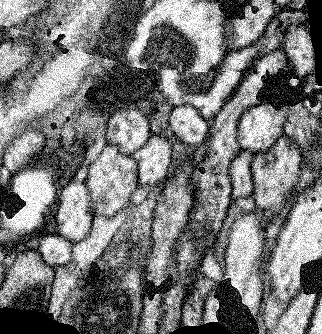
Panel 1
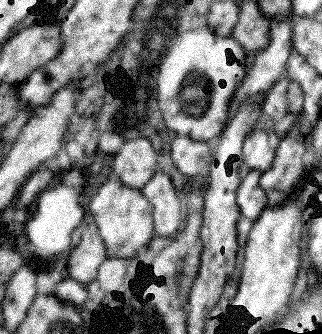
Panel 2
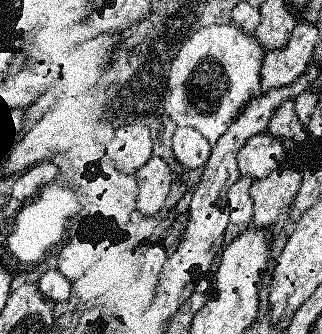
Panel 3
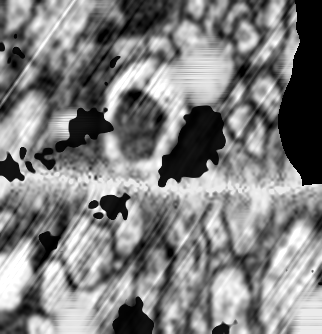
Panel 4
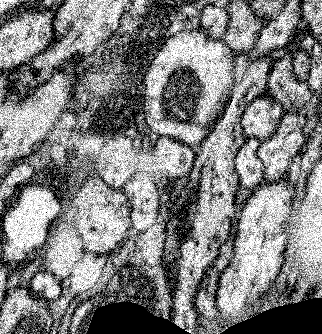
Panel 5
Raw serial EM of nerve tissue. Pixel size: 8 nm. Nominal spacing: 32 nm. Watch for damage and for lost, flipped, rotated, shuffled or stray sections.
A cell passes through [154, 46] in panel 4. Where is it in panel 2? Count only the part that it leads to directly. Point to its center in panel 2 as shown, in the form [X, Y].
[223, 17]

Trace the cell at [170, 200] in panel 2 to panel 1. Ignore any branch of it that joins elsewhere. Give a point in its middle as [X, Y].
[153, 159]

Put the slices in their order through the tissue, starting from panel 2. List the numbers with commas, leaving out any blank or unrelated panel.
2, 5, 3, 4, 1

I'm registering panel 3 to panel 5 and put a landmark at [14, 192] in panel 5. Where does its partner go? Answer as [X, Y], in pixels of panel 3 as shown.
[33, 189]

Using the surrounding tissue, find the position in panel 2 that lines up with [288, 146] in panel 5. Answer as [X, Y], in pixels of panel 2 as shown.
[289, 175]

